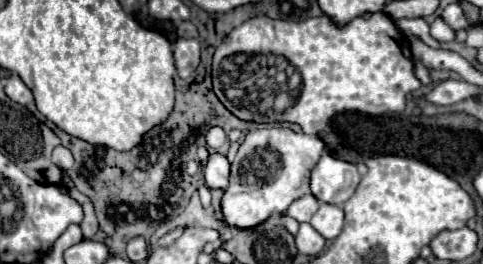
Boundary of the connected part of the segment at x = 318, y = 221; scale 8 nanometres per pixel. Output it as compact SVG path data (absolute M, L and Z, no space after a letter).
M321 204L315 216L311 218L311 226L327 240L333 240L343 230L343 208Z

